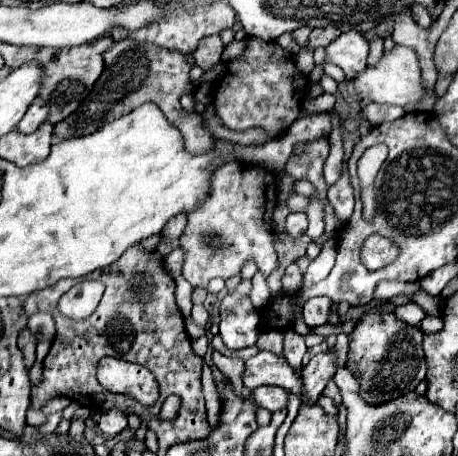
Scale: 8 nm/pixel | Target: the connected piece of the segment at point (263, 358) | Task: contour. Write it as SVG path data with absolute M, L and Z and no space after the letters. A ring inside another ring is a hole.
M259 352L257 356L245 362L243 384L249 390L255 390L257 386L273 384L289 392L295 392L299 398L303 398L301 396L301 368L293 368L283 356L277 356L273 352Z

